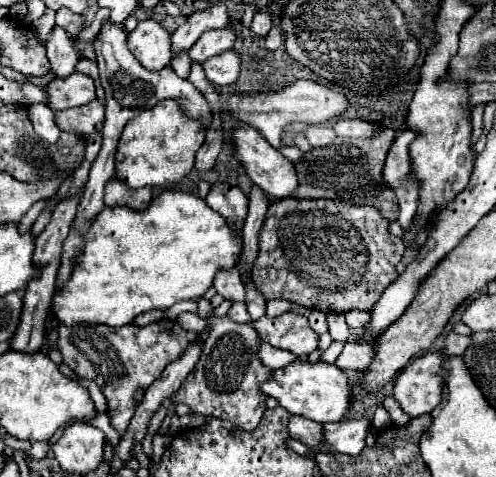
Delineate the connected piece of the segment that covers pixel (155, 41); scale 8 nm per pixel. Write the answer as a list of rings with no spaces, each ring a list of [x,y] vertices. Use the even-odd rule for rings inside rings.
[[[142,20],[130,32],[128,46],[146,70],[162,70],[170,64],[170,32],[156,20]]]

